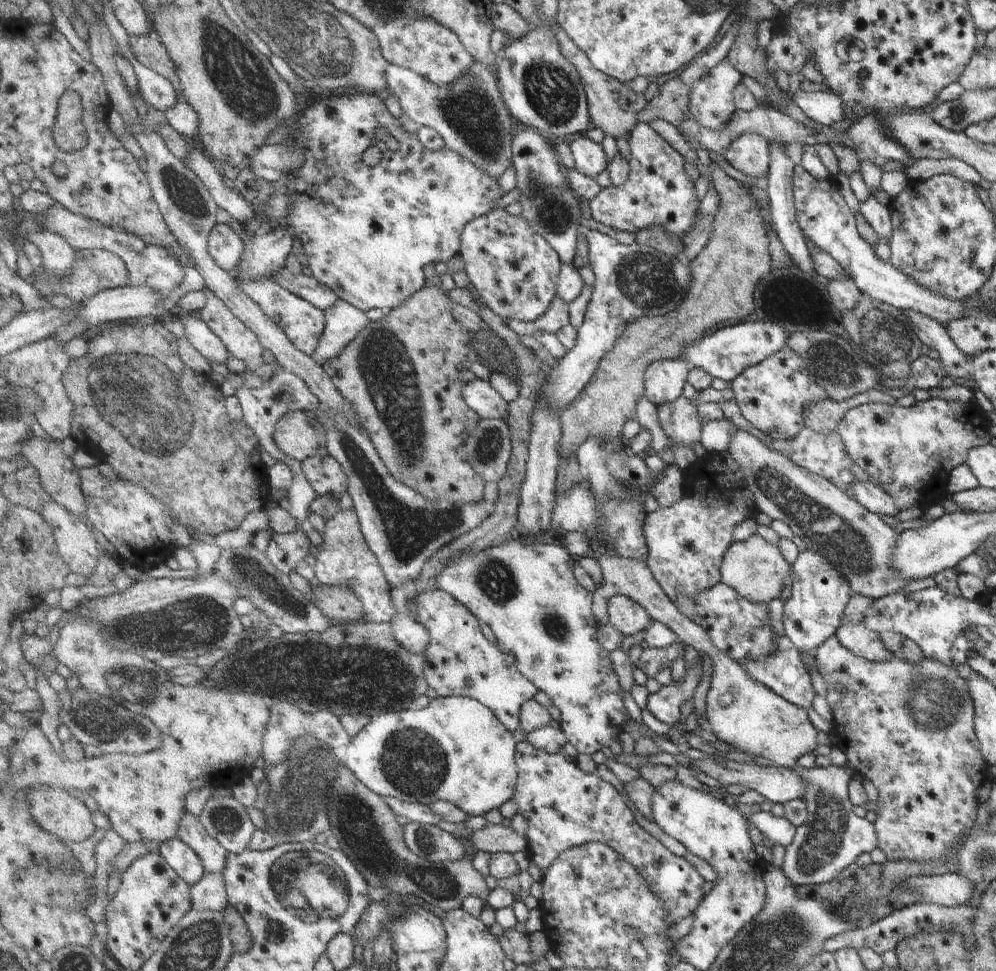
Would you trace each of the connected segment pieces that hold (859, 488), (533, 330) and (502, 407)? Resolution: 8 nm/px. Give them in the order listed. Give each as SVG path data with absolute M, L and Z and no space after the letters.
M855 480L850 486L852 498L855 499L865 510L877 516L895 516L898 510L896 505L878 486L867 481Z
M558 294L553 299L549 310L535 322L521 322L512 318L502 318L503 322L520 336L539 336L539 334L557 334L563 326L571 322L570 303Z
M481 379L468 382L463 388L463 398L483 419L507 420L510 417L509 402L491 386L491 382Z

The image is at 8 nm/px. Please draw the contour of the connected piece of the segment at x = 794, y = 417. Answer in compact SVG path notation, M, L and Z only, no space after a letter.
M789 349L780 350L764 358L761 362L745 368L731 379L733 400L739 407L741 416L765 436L773 440L789 440L804 427L801 410L809 402L829 400L825 390L821 390L809 376L801 358Z

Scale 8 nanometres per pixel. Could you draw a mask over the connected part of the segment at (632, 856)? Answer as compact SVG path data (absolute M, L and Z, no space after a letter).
M526 741L520 742L517 749L518 782L513 799L517 812L524 816L528 825L529 846L524 854L535 875L547 874L555 858L569 848L587 842L603 842L639 870L649 888L665 904L669 922L677 924L696 913L703 902L703 876L684 857L673 854L665 844L639 826L618 787L597 773L583 772L575 759L569 759L563 750L549 754Z

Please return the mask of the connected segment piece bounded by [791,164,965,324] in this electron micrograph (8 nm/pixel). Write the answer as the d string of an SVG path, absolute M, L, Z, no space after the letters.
M800 164L794 165L791 176L791 192L793 195L794 215L797 226L813 245L829 254L843 268L857 290L864 296L888 304L899 310L915 310L939 324L948 324L951 320L959 320L963 316L961 301L953 302L945 296L929 292L927 288L913 282L909 276L901 274L887 261L881 262L855 229L855 218L852 210L845 205L842 195L833 181L815 180Z

